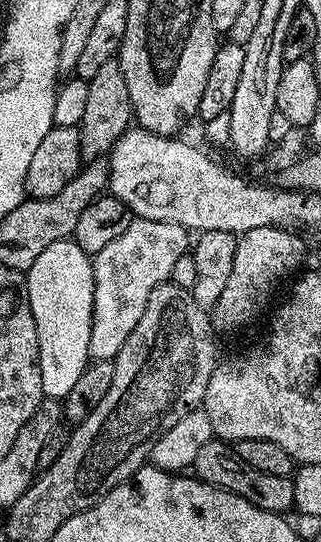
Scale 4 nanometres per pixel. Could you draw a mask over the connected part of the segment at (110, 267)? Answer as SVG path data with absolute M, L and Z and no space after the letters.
M134 217L130 222L128 231L124 231L104 251L93 254L94 262L94 314L92 315L92 333L90 335L90 356L95 361L113 361L114 356L124 347L128 335L140 323L140 315L144 315L144 307L148 303L148 295L161 285L170 280L172 267L176 267L176 259L187 256L188 230L183 225L176 223L160 223L156 219Z

